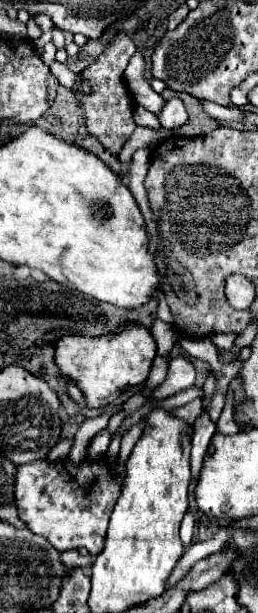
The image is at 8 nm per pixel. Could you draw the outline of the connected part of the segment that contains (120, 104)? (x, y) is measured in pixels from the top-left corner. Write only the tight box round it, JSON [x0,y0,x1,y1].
[75,33,137,155]

